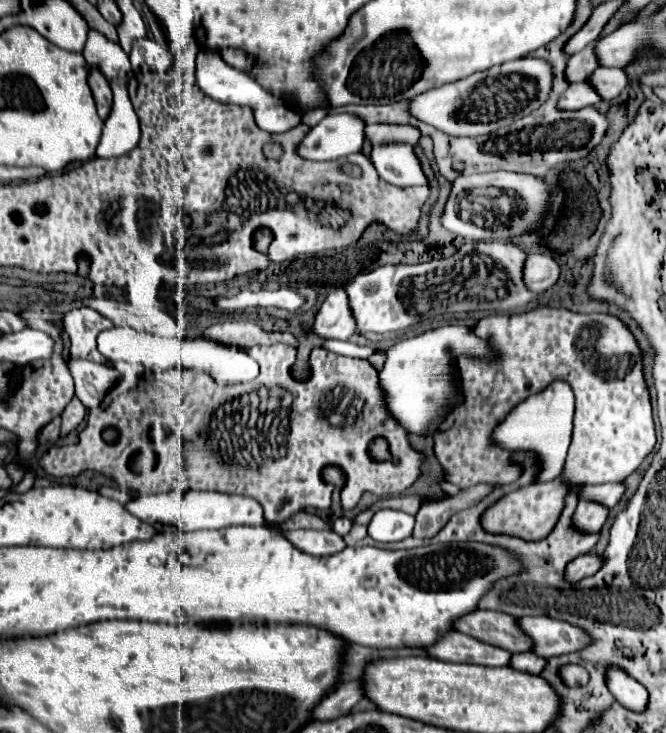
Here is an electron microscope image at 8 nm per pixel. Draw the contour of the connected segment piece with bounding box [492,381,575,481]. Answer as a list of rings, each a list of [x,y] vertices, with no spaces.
[[[552,381],[544,391],[532,395],[516,406],[506,419],[492,433],[497,445],[504,445],[512,451],[534,451],[544,465],[544,473],[540,473],[540,481],[550,481],[558,477],[564,469],[571,443],[575,397],[572,387],[566,381]]]

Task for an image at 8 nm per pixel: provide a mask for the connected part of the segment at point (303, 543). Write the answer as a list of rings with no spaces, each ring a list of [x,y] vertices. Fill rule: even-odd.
[[[300,529],[292,533],[284,533],[296,547],[304,549],[304,553],[312,555],[332,555],[346,547],[344,539],[330,531],[312,531],[312,529]]]

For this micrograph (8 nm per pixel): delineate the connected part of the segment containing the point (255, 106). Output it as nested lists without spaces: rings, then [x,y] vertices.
[[[201,49],[196,57],[196,83],[198,87],[208,95],[214,97],[218,101],[224,103],[236,103],[236,105],[248,105],[254,111],[254,119],[256,125],[268,133],[284,133],[290,127],[298,125],[298,113],[292,111],[282,99],[272,97],[270,93],[266,93],[264,89],[260,89],[260,85],[256,85],[256,81],[252,81],[252,77],[248,77],[244,71],[238,71],[230,65],[226,65],[218,51],[210,49]]]

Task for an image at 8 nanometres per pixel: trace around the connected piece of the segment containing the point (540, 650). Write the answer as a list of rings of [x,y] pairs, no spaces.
[[[520,617],[520,625],[532,633],[534,653],[550,659],[566,653],[576,653],[592,643],[588,631],[568,621],[552,617]]]

